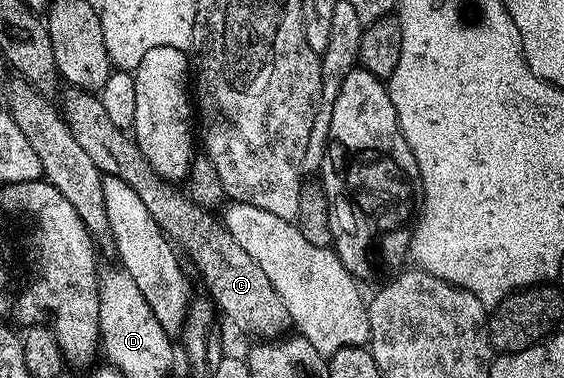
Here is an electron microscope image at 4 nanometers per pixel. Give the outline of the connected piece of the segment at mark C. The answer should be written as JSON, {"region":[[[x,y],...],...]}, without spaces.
{"region":[[[67,89],[67,94],[60,103],[60,113],[66,119],[66,126],[76,136],[76,144],[84,148],[84,153],[96,164],[102,175],[120,176],[140,196],[140,201],[152,212],[152,220],[160,224],[166,237],[174,243],[179,251],[190,253],[202,282],[206,285],[209,301],[230,322],[235,322],[246,334],[255,334],[258,340],[273,340],[287,333],[291,325],[284,300],[272,288],[272,280],[264,276],[260,264],[232,240],[221,221],[211,211],[203,210],[190,199],[189,193],[177,190],[173,181],[161,178],[144,160],[140,148],[131,135],[121,130],[108,116],[101,97],[84,90]]]}

